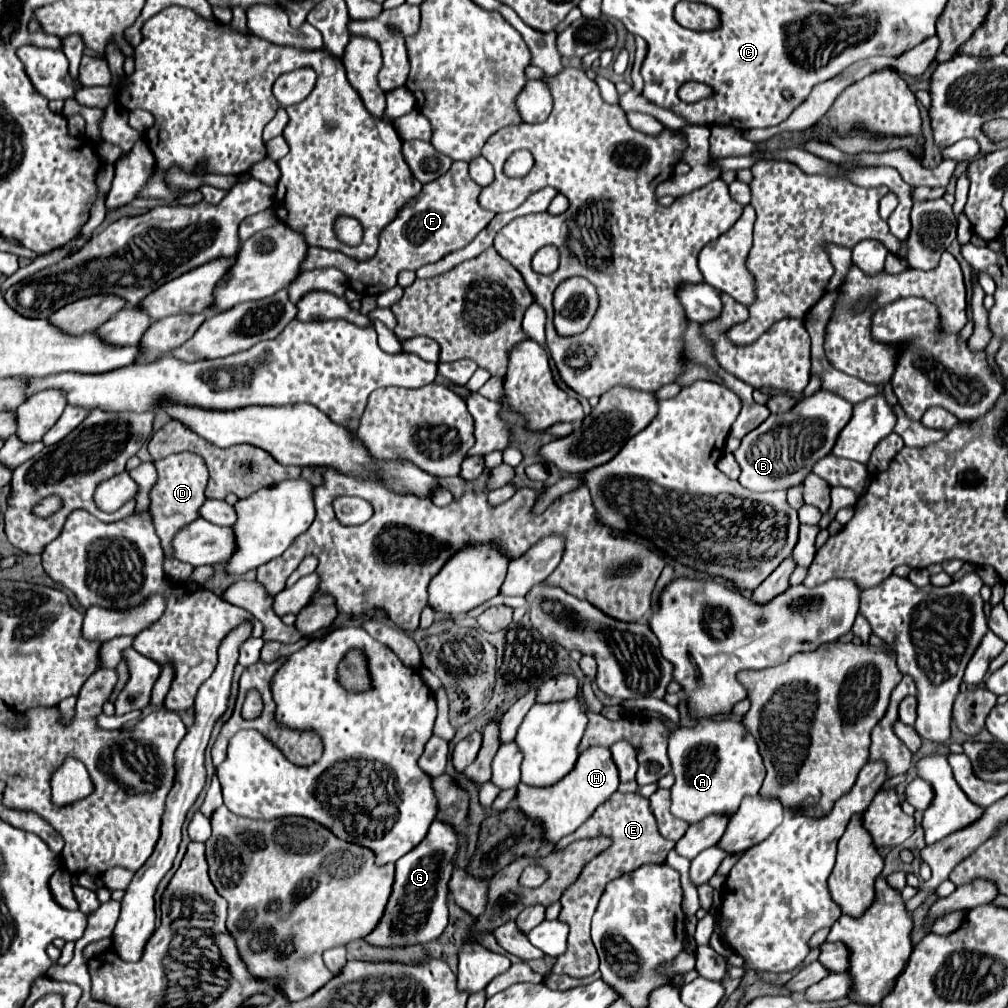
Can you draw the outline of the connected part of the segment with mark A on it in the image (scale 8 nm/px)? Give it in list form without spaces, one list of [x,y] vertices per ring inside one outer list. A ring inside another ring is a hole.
[[[703,721],[695,727],[679,727],[669,737],[669,759],[671,759],[671,775],[675,777],[675,785],[671,787],[671,813],[687,823],[699,823],[709,815],[731,815],[739,809],[739,803],[747,795],[757,795],[765,777],[763,759],[759,755],[755,739],[745,731],[741,723],[735,721]]]

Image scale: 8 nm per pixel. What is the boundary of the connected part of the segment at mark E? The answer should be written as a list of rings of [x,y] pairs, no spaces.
[[[637,793],[611,795],[611,799],[607,799],[607,803],[603,803],[603,805],[599,805],[597,811],[591,815],[591,819],[587,819],[587,823],[583,823],[577,830],[579,831],[563,837],[555,845],[555,851],[559,851],[573,841],[579,841],[579,839],[595,839],[595,837],[611,839],[611,845],[605,851],[601,851],[599,855],[595,855],[583,867],[583,871],[579,873],[575,883],[571,887],[567,887],[560,898],[562,909],[559,918],[565,918],[569,924],[569,934],[567,951],[555,959],[555,965],[559,965],[557,967],[559,973],[567,973],[571,977],[589,977],[599,969],[599,957],[597,957],[597,951],[591,941],[591,915],[597,909],[597,901],[599,901],[605,885],[609,881],[641,867],[643,863],[663,863],[667,859],[667,853],[675,847],[675,843],[661,837],[661,833],[657,831],[657,825],[655,825],[655,817],[649,809],[649,799],[645,799]]]

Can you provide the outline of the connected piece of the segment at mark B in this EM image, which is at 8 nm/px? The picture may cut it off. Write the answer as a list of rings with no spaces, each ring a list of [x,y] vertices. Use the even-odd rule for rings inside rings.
[[[817,391],[811,397],[803,397],[797,405],[779,415],[769,415],[757,429],[747,433],[735,451],[735,459],[741,467],[739,483],[755,493],[791,489],[803,483],[815,463],[829,455],[837,435],[851,419],[853,405],[829,391]]]

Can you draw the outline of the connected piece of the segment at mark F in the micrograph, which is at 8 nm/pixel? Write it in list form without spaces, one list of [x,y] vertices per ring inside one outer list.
[[[453,161],[447,175],[423,185],[421,193],[413,201],[409,201],[401,209],[399,217],[383,229],[379,251],[373,259],[357,263],[355,259],[343,255],[341,251],[309,247],[307,257],[301,263],[301,271],[335,267],[347,275],[349,285],[355,293],[361,293],[361,295],[385,293],[387,289],[397,285],[397,275],[401,271],[405,269],[417,271],[419,267],[427,263],[435,263],[443,259],[451,251],[463,249],[467,243],[475,239],[475,235],[483,227],[487,227],[487,223],[495,217],[495,213],[479,207],[477,203],[479,193],[481,193],[481,187],[469,177],[467,163]]]

